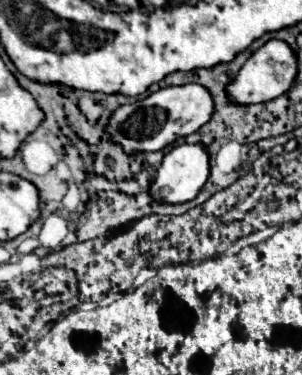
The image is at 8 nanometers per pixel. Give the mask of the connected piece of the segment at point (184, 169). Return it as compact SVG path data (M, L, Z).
M182 144L182 146L176 146L172 148L162 164L158 166L148 190L150 190L150 196L156 200L156 202L166 202L166 204L182 204L182 202L188 202L188 200L194 200L196 194L200 192L200 188L204 186L206 178L208 178L208 154L204 150L204 146L200 144Z

